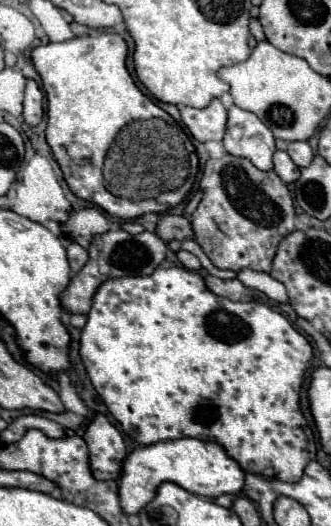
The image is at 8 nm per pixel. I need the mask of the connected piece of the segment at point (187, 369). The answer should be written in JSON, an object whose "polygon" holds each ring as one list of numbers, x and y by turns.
{"polygon":[[171,266,171,268,157,268,151,276,131,276,131,278,115,278,105,280,99,290,95,292,91,310,87,314,87,324,81,330,79,340,79,354,81,360,85,358,85,370,95,386,102,402,115,416,115,420,123,426,125,434,137,440,139,444,157,444,163,440,177,440,177,438,197,438,205,442,221,444,231,458,239,462,245,472,263,474,263,476,277,476,283,482,297,482,303,476,307,462,315,460,315,438,313,432,307,428,307,420,299,410,299,388,303,382,303,374,313,358,313,348,307,338,279,312,271,310,261,302,233,302,229,298,219,298,211,294,197,272]]}

